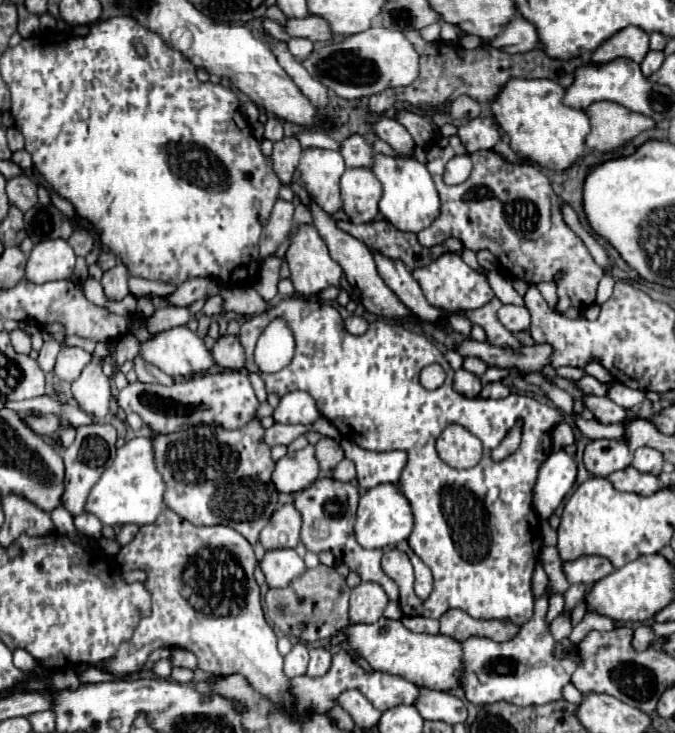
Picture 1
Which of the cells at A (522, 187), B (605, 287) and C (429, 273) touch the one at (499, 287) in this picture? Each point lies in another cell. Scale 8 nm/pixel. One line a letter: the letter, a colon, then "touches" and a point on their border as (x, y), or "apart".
A: touches (505, 273)
B: apart
C: touches (490, 286)

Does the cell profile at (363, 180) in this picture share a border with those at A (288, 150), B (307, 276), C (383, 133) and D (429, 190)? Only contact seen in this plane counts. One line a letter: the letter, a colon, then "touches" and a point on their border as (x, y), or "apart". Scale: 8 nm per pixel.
A: apart
B: apart
C: apart
D: touches (381, 190)

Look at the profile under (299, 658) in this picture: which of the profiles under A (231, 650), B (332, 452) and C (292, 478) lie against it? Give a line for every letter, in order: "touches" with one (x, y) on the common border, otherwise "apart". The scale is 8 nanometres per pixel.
A: touches (282, 669)
B: apart
C: apart

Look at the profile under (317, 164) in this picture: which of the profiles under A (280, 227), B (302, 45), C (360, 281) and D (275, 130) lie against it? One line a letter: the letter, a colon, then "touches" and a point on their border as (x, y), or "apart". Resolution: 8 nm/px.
A: apart
B: apart
C: touches (321, 208)
D: apart

